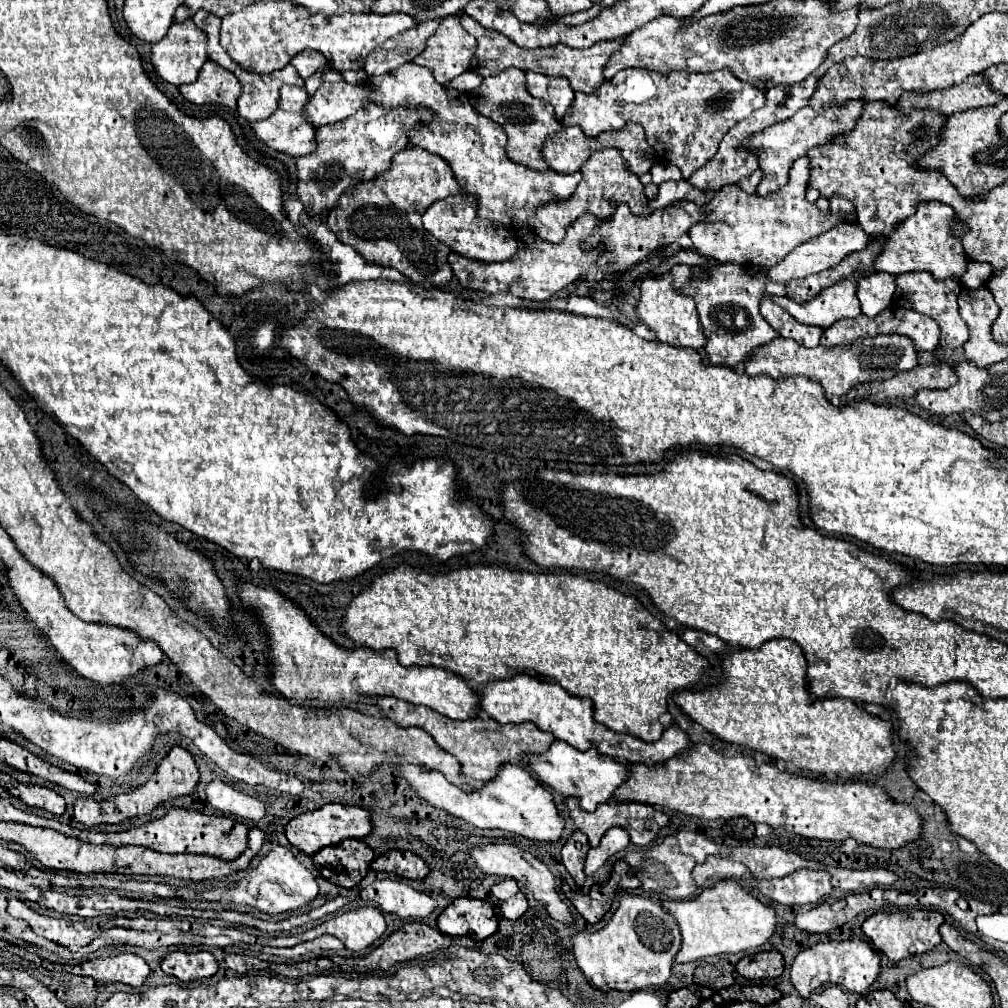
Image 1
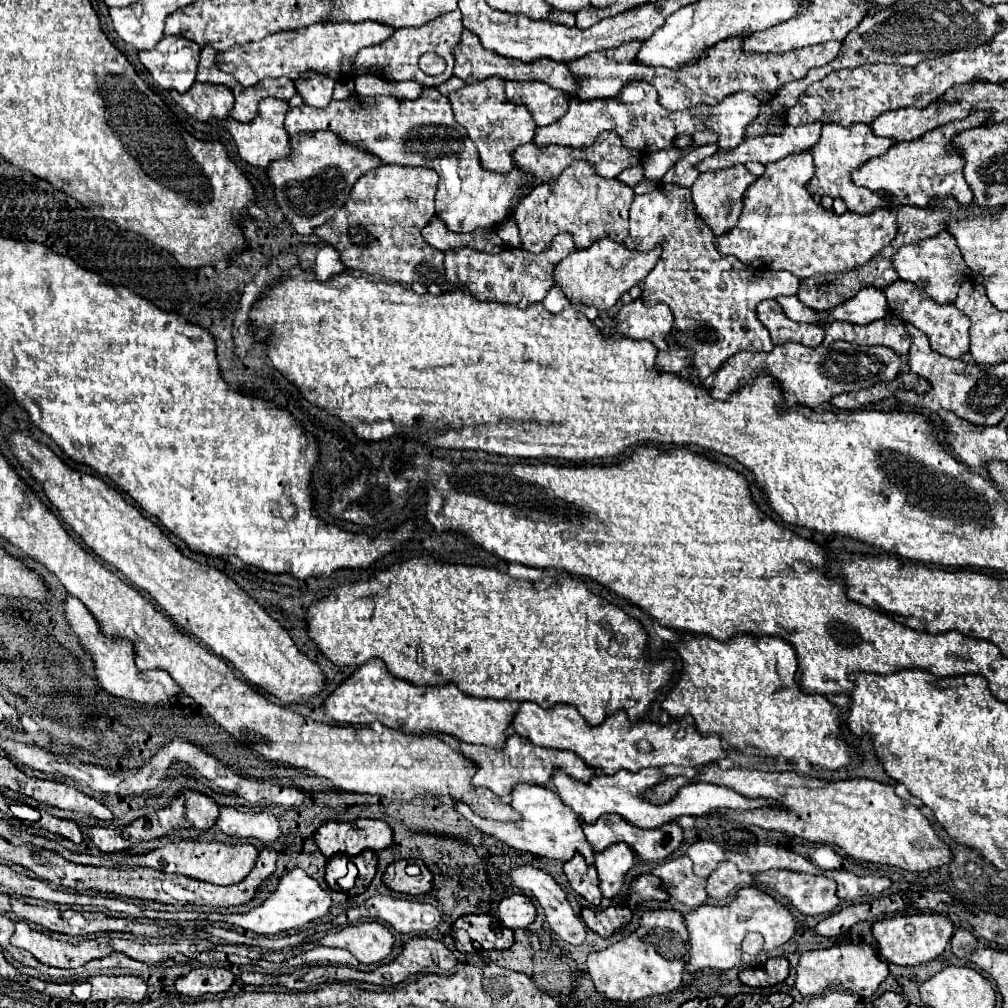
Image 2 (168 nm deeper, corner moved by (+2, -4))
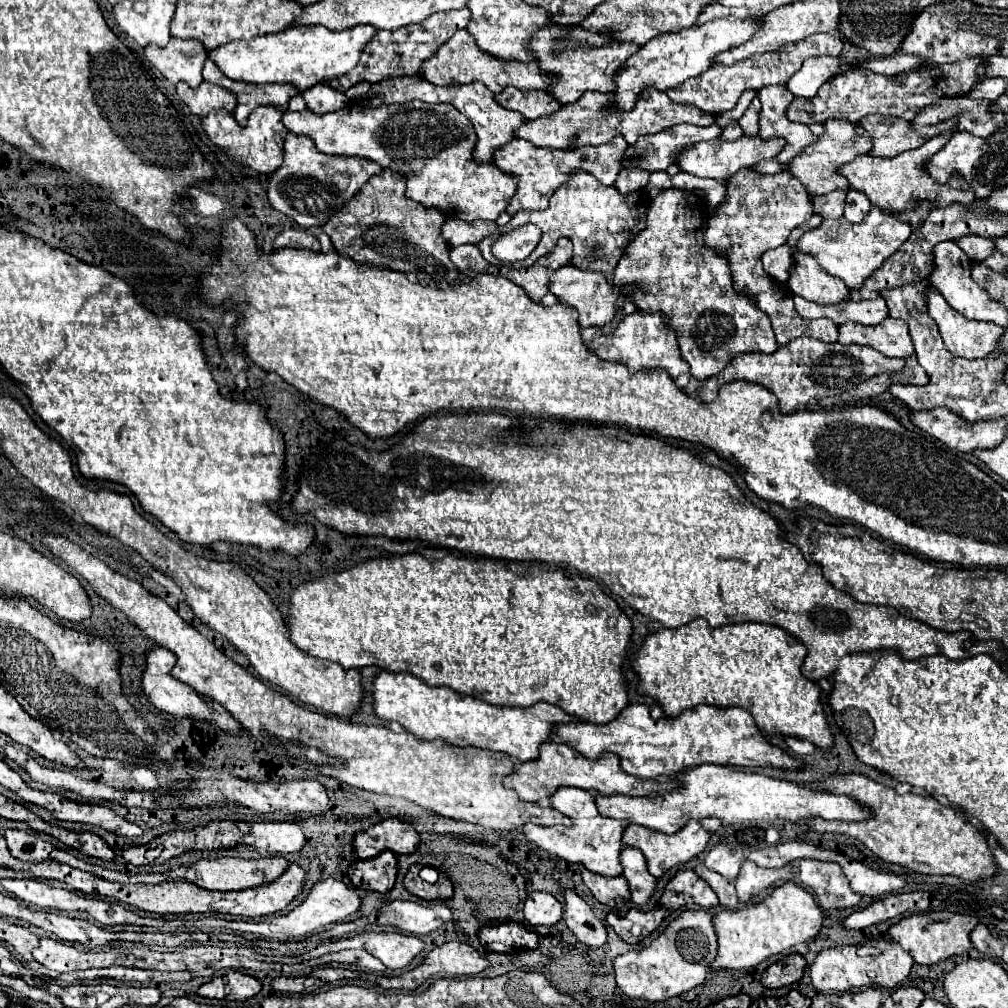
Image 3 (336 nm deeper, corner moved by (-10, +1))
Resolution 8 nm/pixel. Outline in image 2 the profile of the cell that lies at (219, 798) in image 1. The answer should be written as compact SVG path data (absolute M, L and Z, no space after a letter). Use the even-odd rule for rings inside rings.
M221 808L217 828L235 838L255 838L263 844L273 844L279 836L279 822L271 812L239 812L235 808Z

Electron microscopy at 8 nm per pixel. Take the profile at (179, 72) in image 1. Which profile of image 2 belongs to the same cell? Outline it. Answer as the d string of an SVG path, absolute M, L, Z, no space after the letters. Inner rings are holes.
M165 36L153 50L139 52L139 62L165 90L185 92L195 82L201 48L181 36Z

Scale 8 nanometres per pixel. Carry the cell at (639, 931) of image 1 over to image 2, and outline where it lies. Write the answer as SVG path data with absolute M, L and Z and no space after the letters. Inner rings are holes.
M677 910L647 912L641 918L641 926L637 928L637 932L633 932L631 936L627 936L625 940L613 944L613 946L605 948L603 952L589 954L589 958L587 958L589 974L595 982L597 992L605 994L611 1000L621 1000L621 1002L635 1002L635 1000L641 1000L647 996L667 994L667 992L675 990L681 984L687 962L689 962L689 932L687 932L683 914L679 914Z

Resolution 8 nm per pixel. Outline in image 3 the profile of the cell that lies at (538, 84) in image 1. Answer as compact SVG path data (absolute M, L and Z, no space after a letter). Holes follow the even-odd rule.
M507 87L499 95L495 95L495 99L505 109L519 111L525 119L553 115L557 109L561 109L561 103L557 103L557 99L553 99L553 95L549 95L547 91L541 91L541 89L517 91L515 87Z

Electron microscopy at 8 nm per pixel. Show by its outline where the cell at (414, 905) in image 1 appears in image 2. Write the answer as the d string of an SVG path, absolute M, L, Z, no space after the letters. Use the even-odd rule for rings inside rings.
M379 894L369 898L365 906L371 918L387 922L393 930L397 930L397 934L423 936L441 922L439 910L427 902L413 902Z

